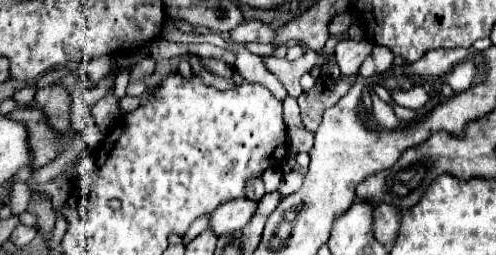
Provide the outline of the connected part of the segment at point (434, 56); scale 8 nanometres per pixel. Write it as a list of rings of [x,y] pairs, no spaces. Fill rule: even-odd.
[[[437,48],[424,54],[417,62],[410,64],[410,75],[420,76],[437,76],[437,74],[445,74],[447,70],[453,70],[455,64],[465,60],[465,50],[457,48],[457,50],[445,50],[445,48]]]

